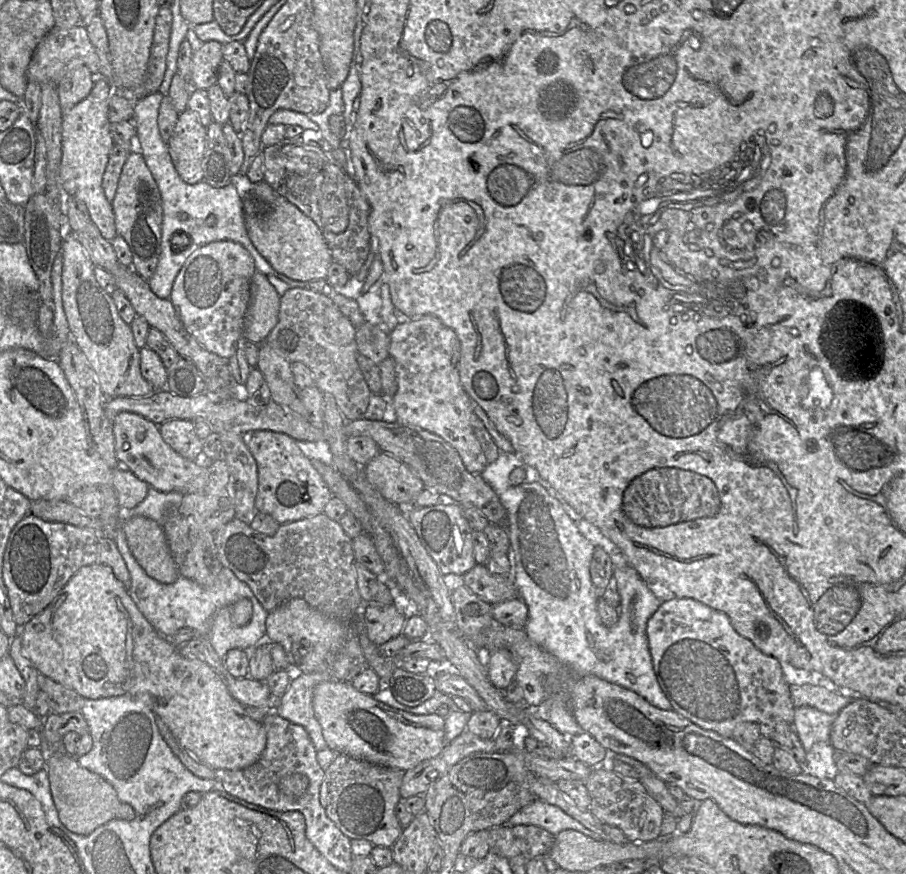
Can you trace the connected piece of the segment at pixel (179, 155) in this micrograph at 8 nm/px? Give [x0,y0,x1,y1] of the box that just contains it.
[167,109,207,184]

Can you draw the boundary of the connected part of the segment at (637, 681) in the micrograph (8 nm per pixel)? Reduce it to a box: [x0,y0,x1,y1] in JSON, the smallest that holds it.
[499,480,672,710]

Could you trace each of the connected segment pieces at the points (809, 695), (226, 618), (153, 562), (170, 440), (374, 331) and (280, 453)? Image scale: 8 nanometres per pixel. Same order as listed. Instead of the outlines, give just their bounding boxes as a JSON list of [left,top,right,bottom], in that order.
[[790,684,861,715],[208,599,268,659],[121,516,179,583],[159,419,203,460],[355,321,389,365],[243,430,334,524]]

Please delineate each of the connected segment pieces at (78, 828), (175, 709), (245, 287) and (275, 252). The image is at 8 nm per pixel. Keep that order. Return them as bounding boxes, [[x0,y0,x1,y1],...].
[[46,744,133,835],[18,563,266,771],[170,240,255,358],[245,196,332,282]]

